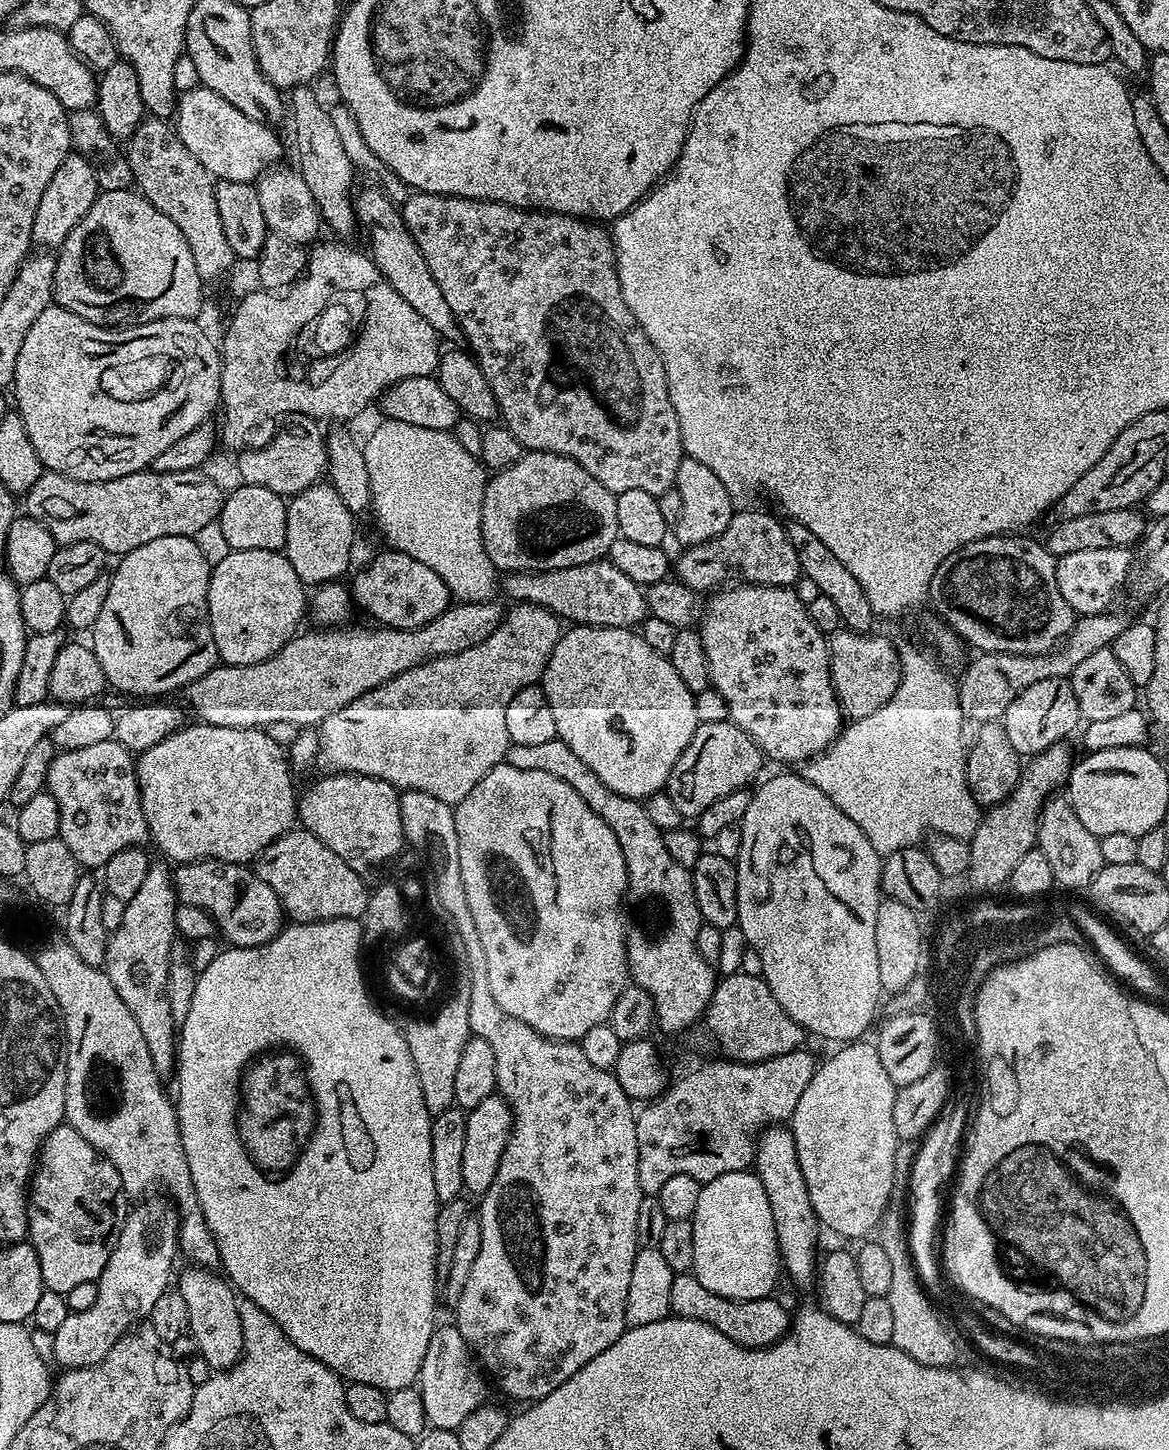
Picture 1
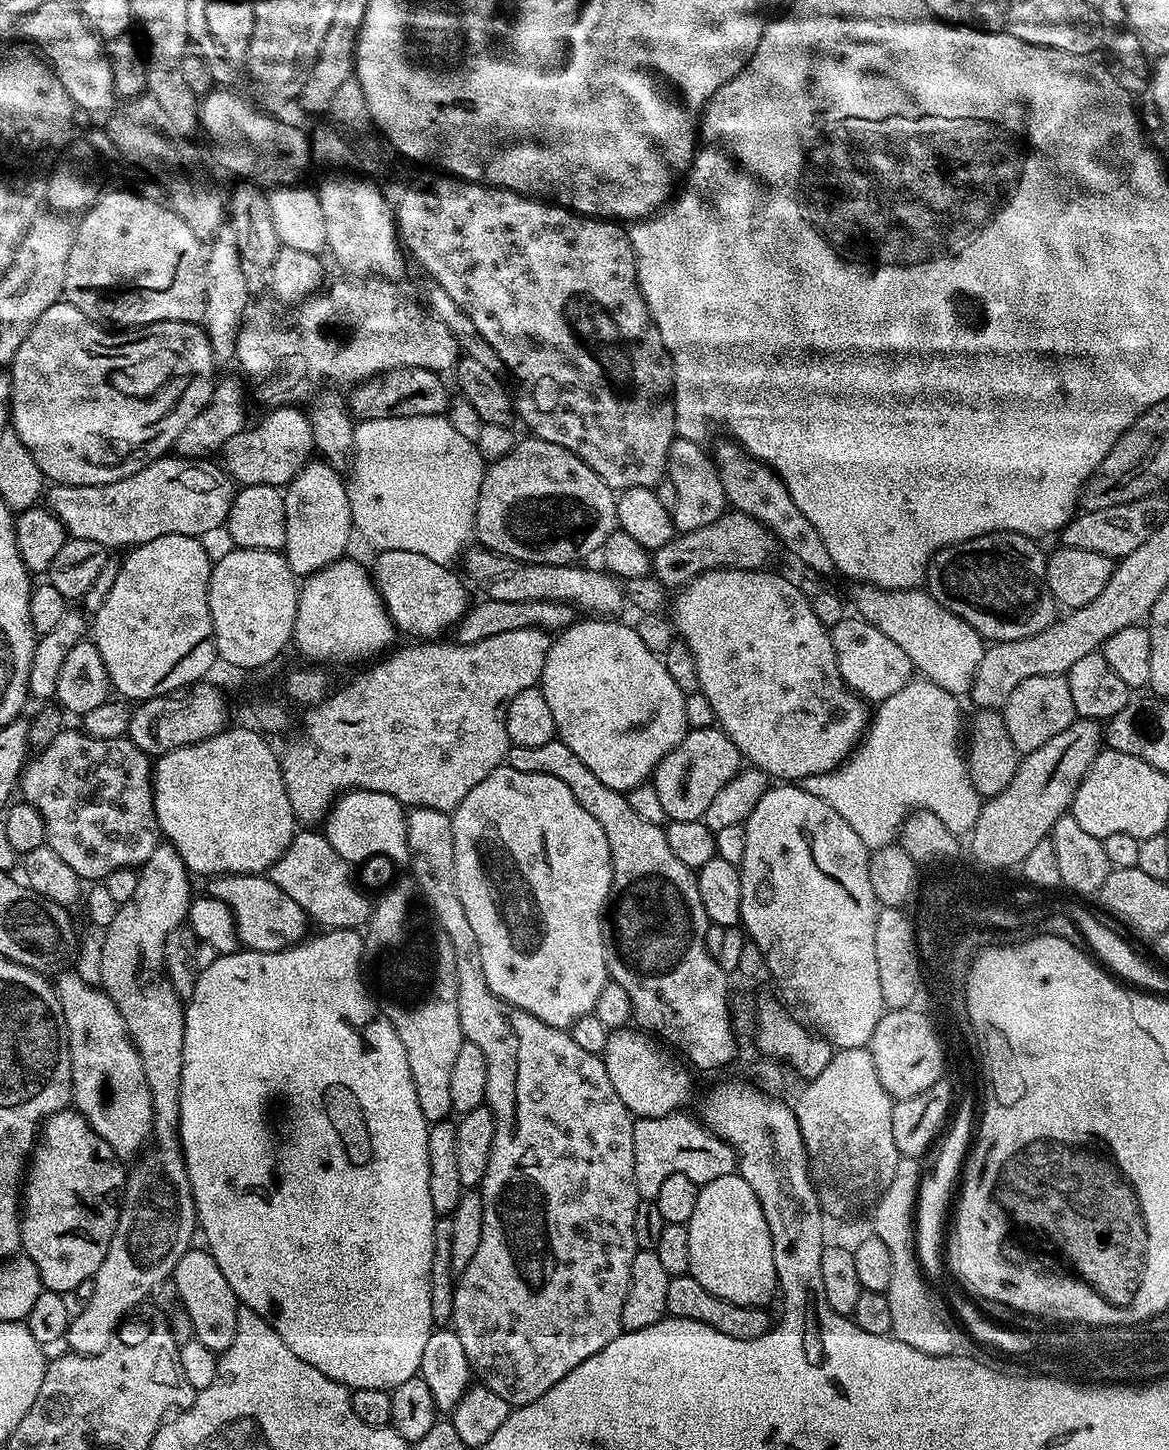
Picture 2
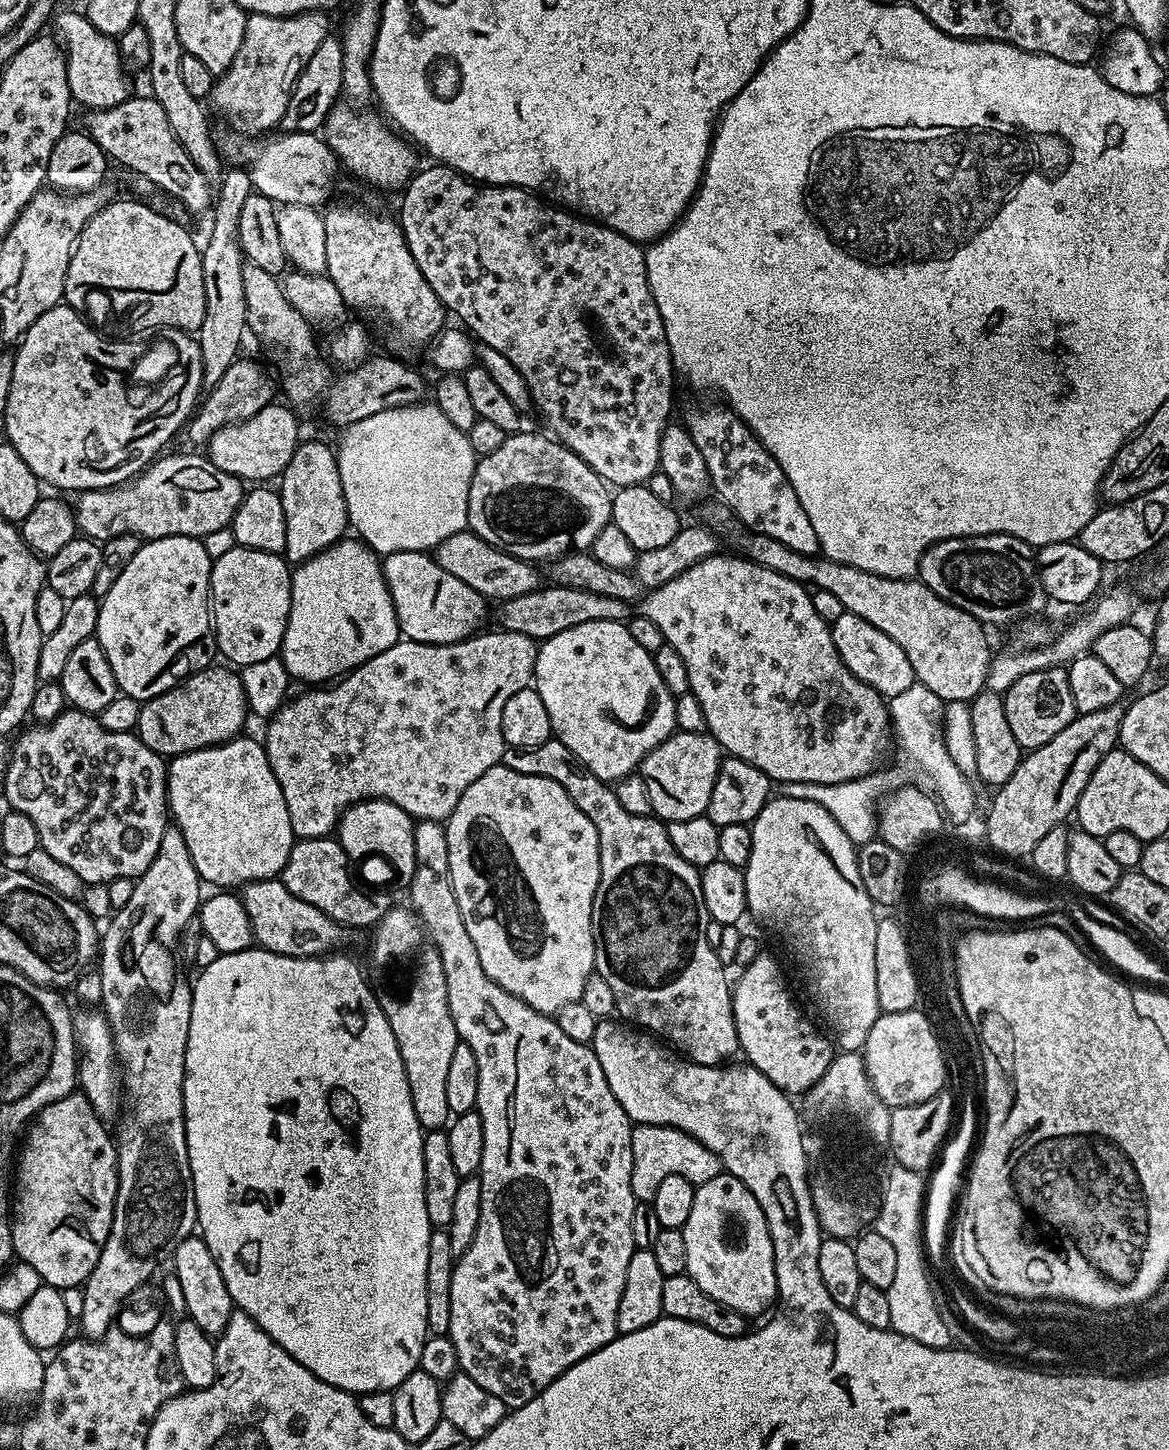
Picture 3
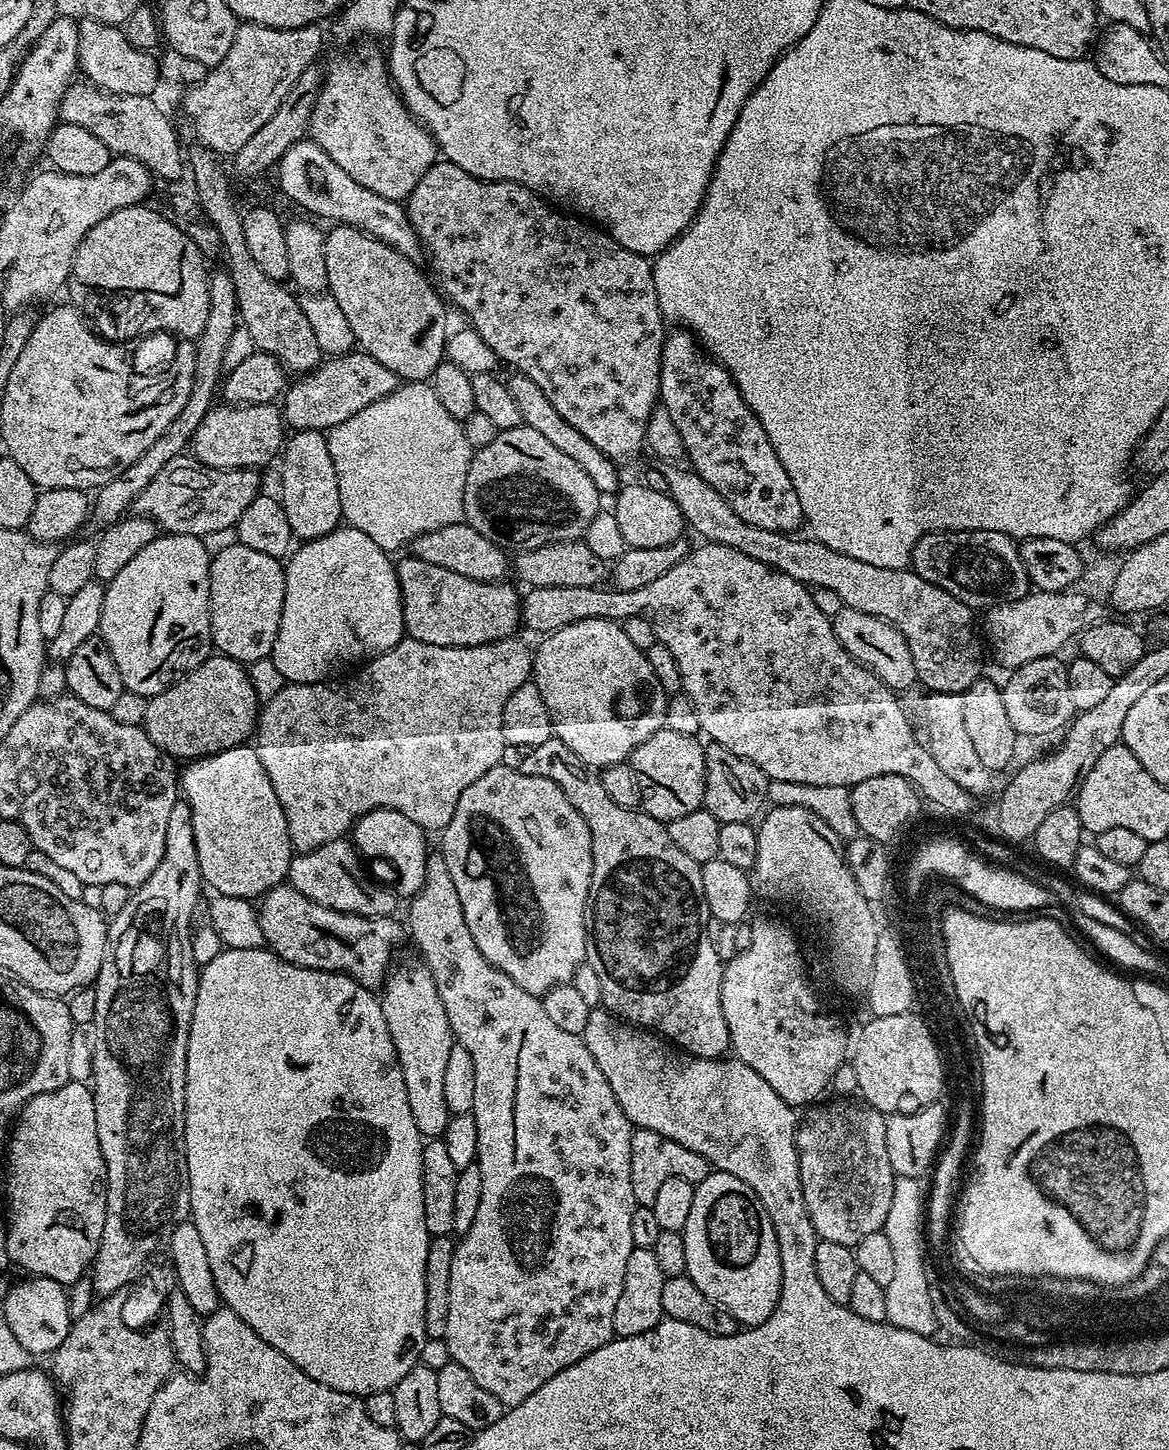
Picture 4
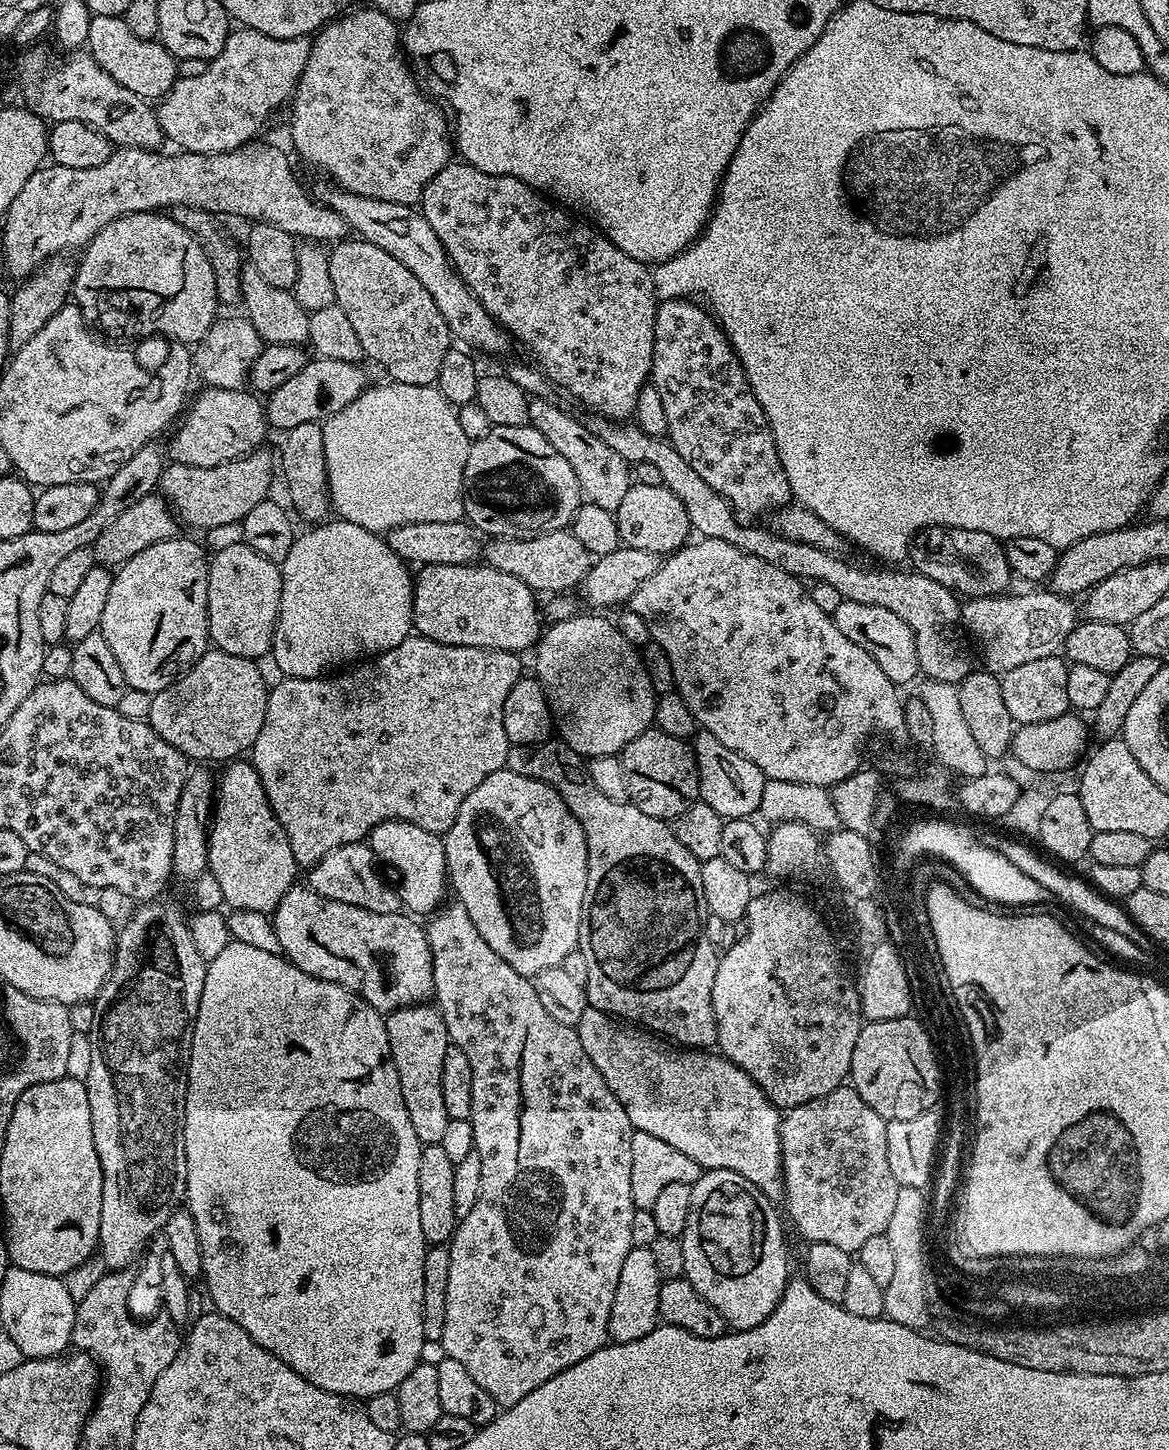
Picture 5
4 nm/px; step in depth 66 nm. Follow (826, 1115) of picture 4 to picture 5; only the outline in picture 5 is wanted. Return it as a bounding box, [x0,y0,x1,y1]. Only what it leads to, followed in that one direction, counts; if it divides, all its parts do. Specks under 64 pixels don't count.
[780,1086,901,1254]

